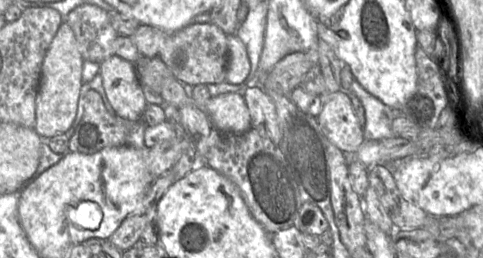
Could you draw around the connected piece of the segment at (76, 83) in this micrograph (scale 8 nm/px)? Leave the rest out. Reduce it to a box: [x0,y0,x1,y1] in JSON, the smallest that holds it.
[35,20,84,139]

